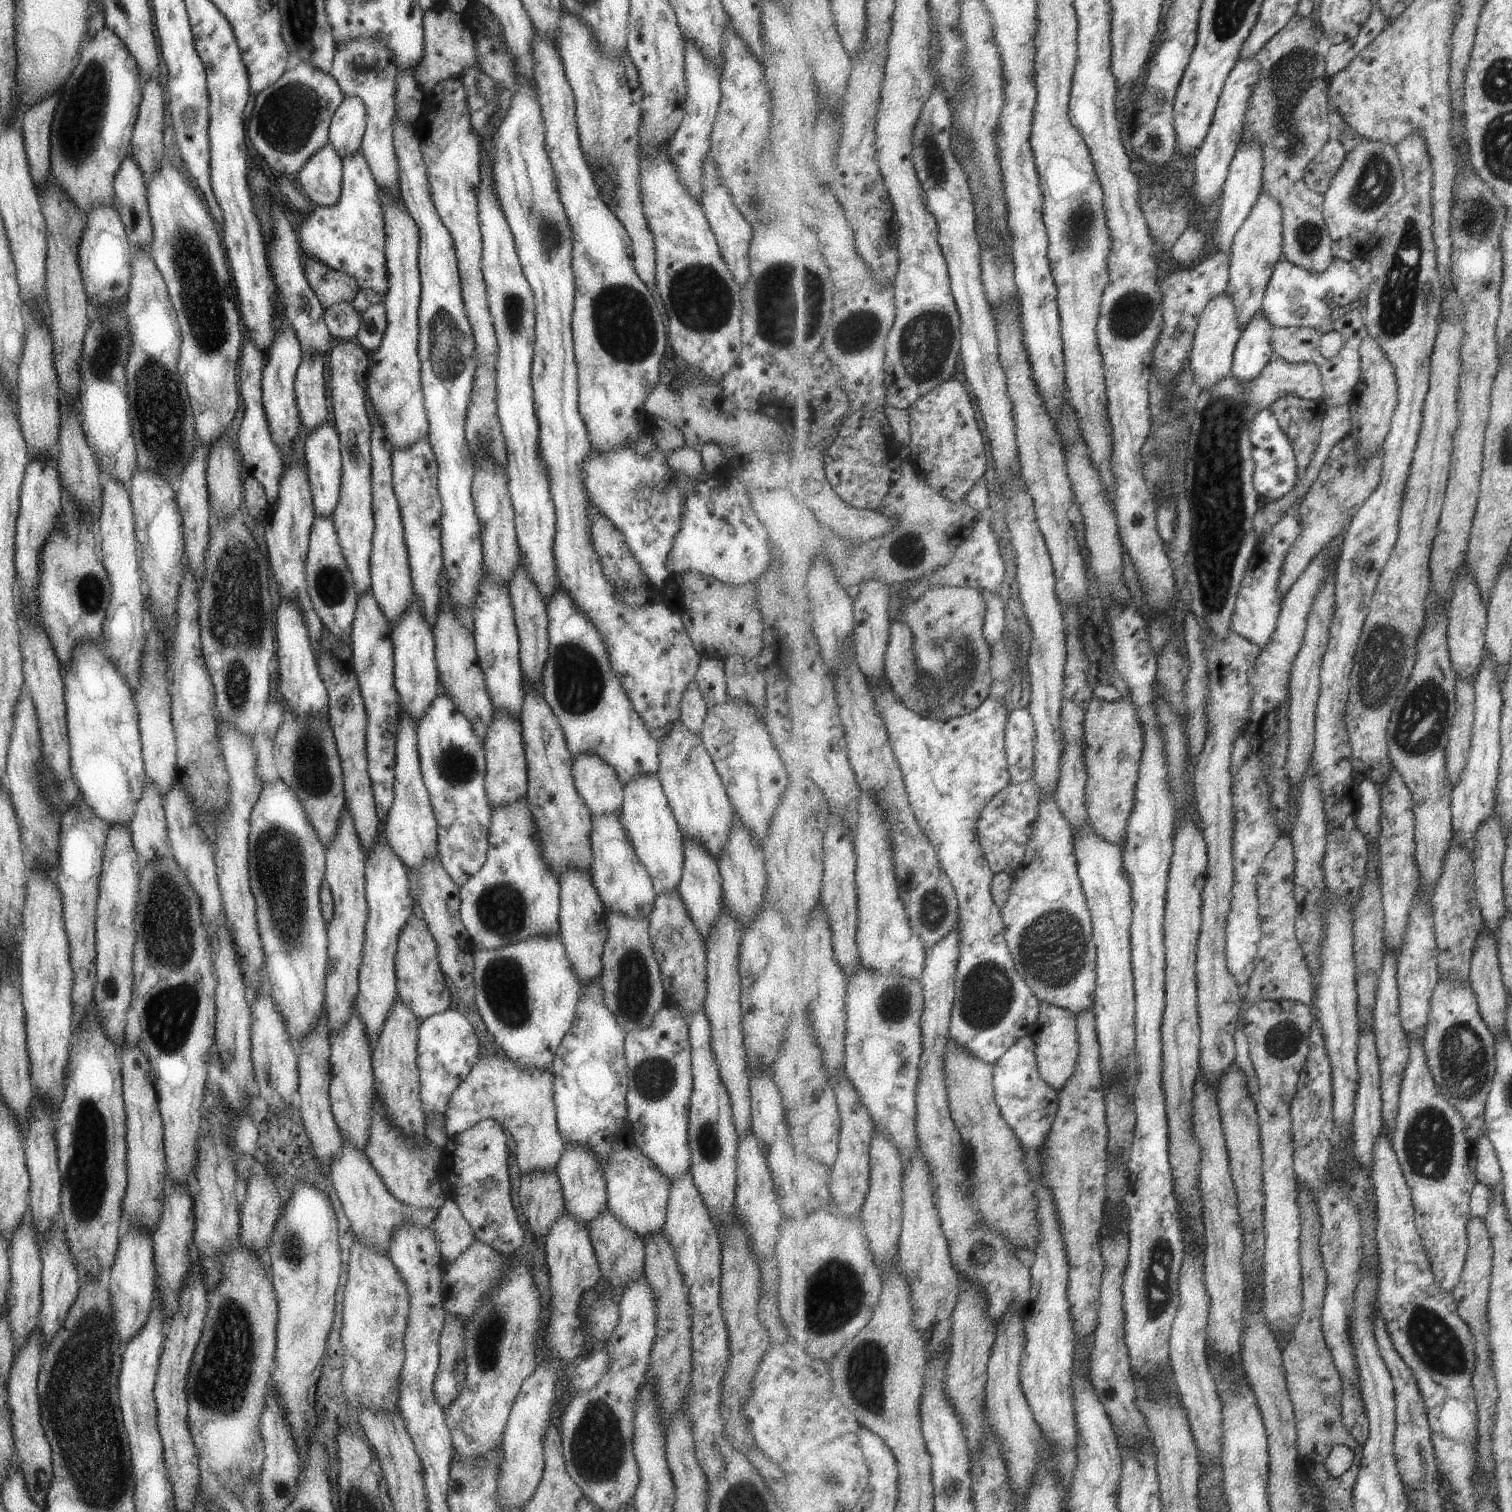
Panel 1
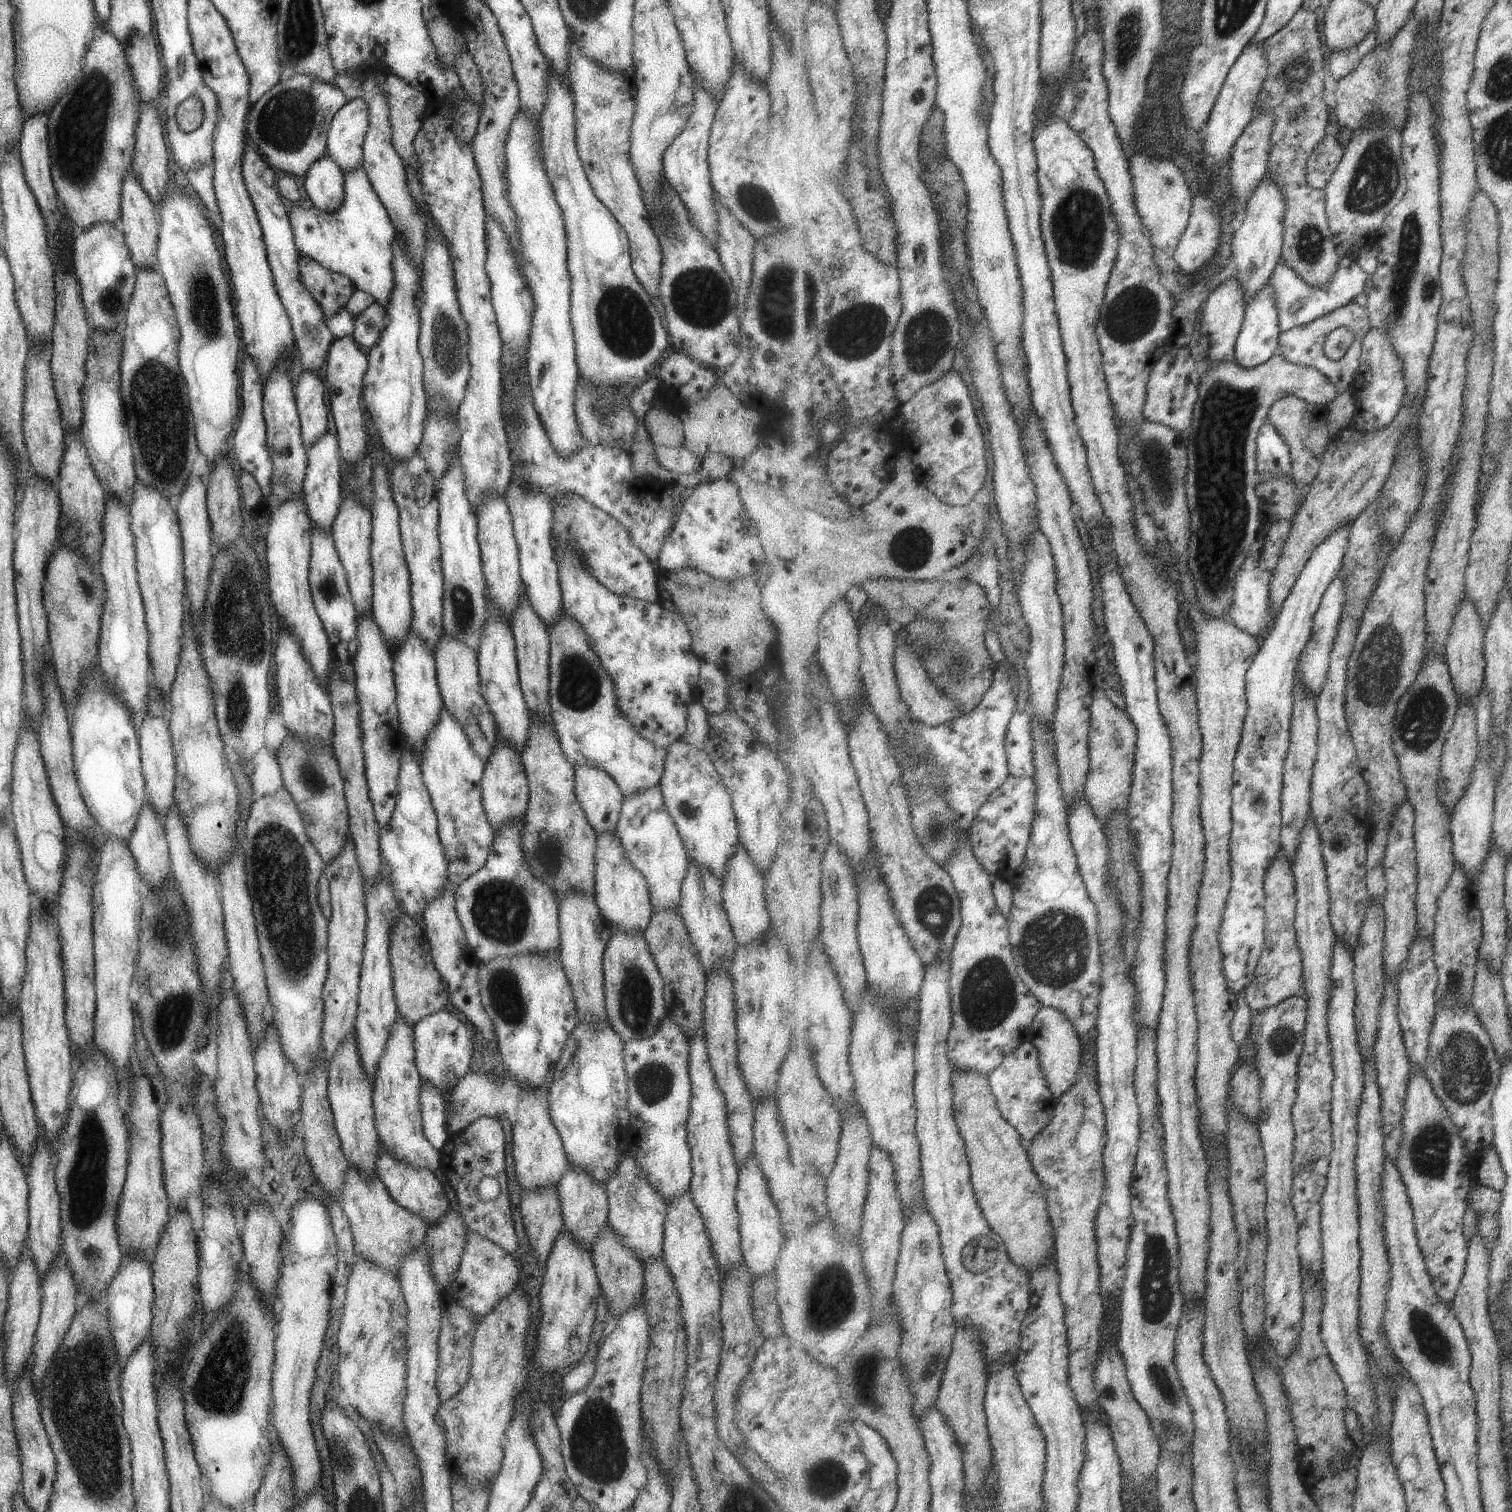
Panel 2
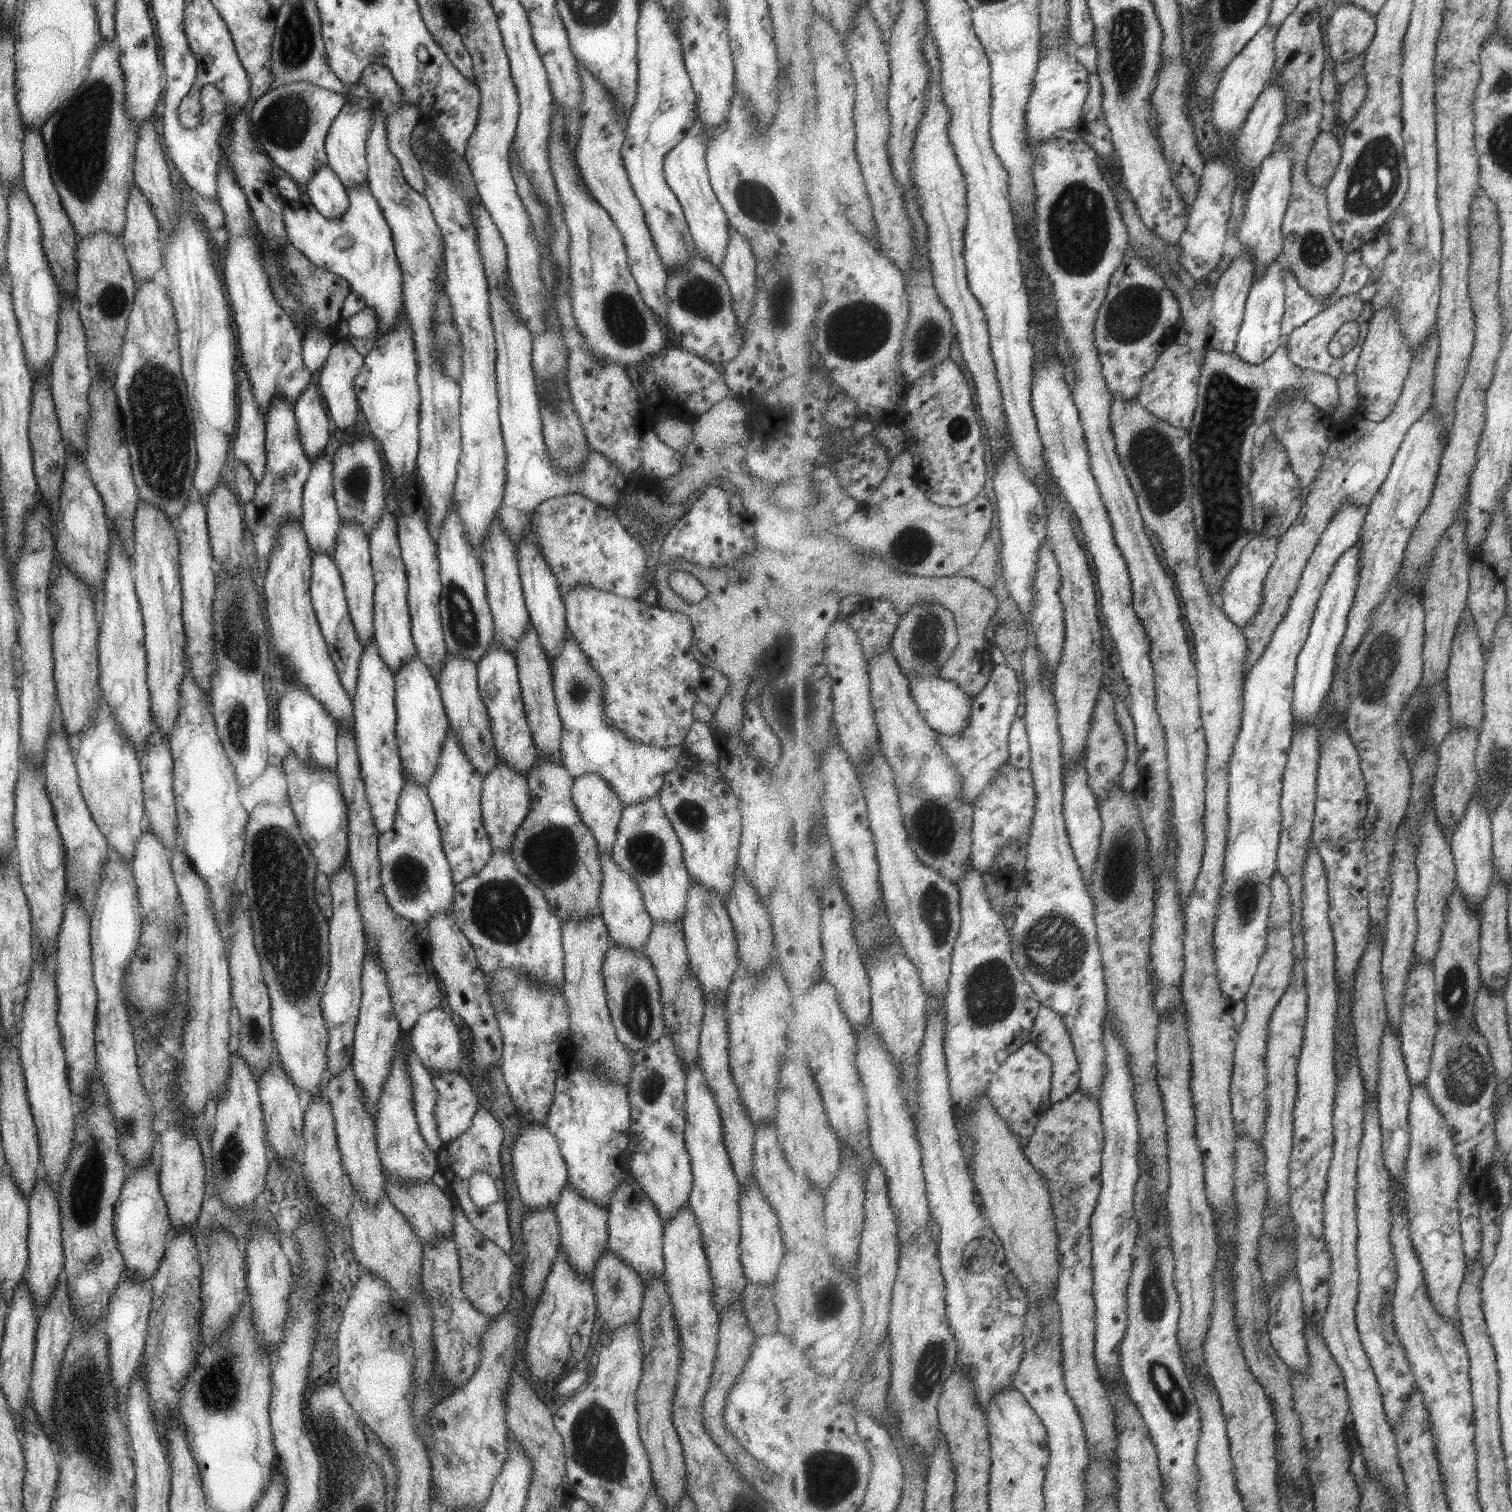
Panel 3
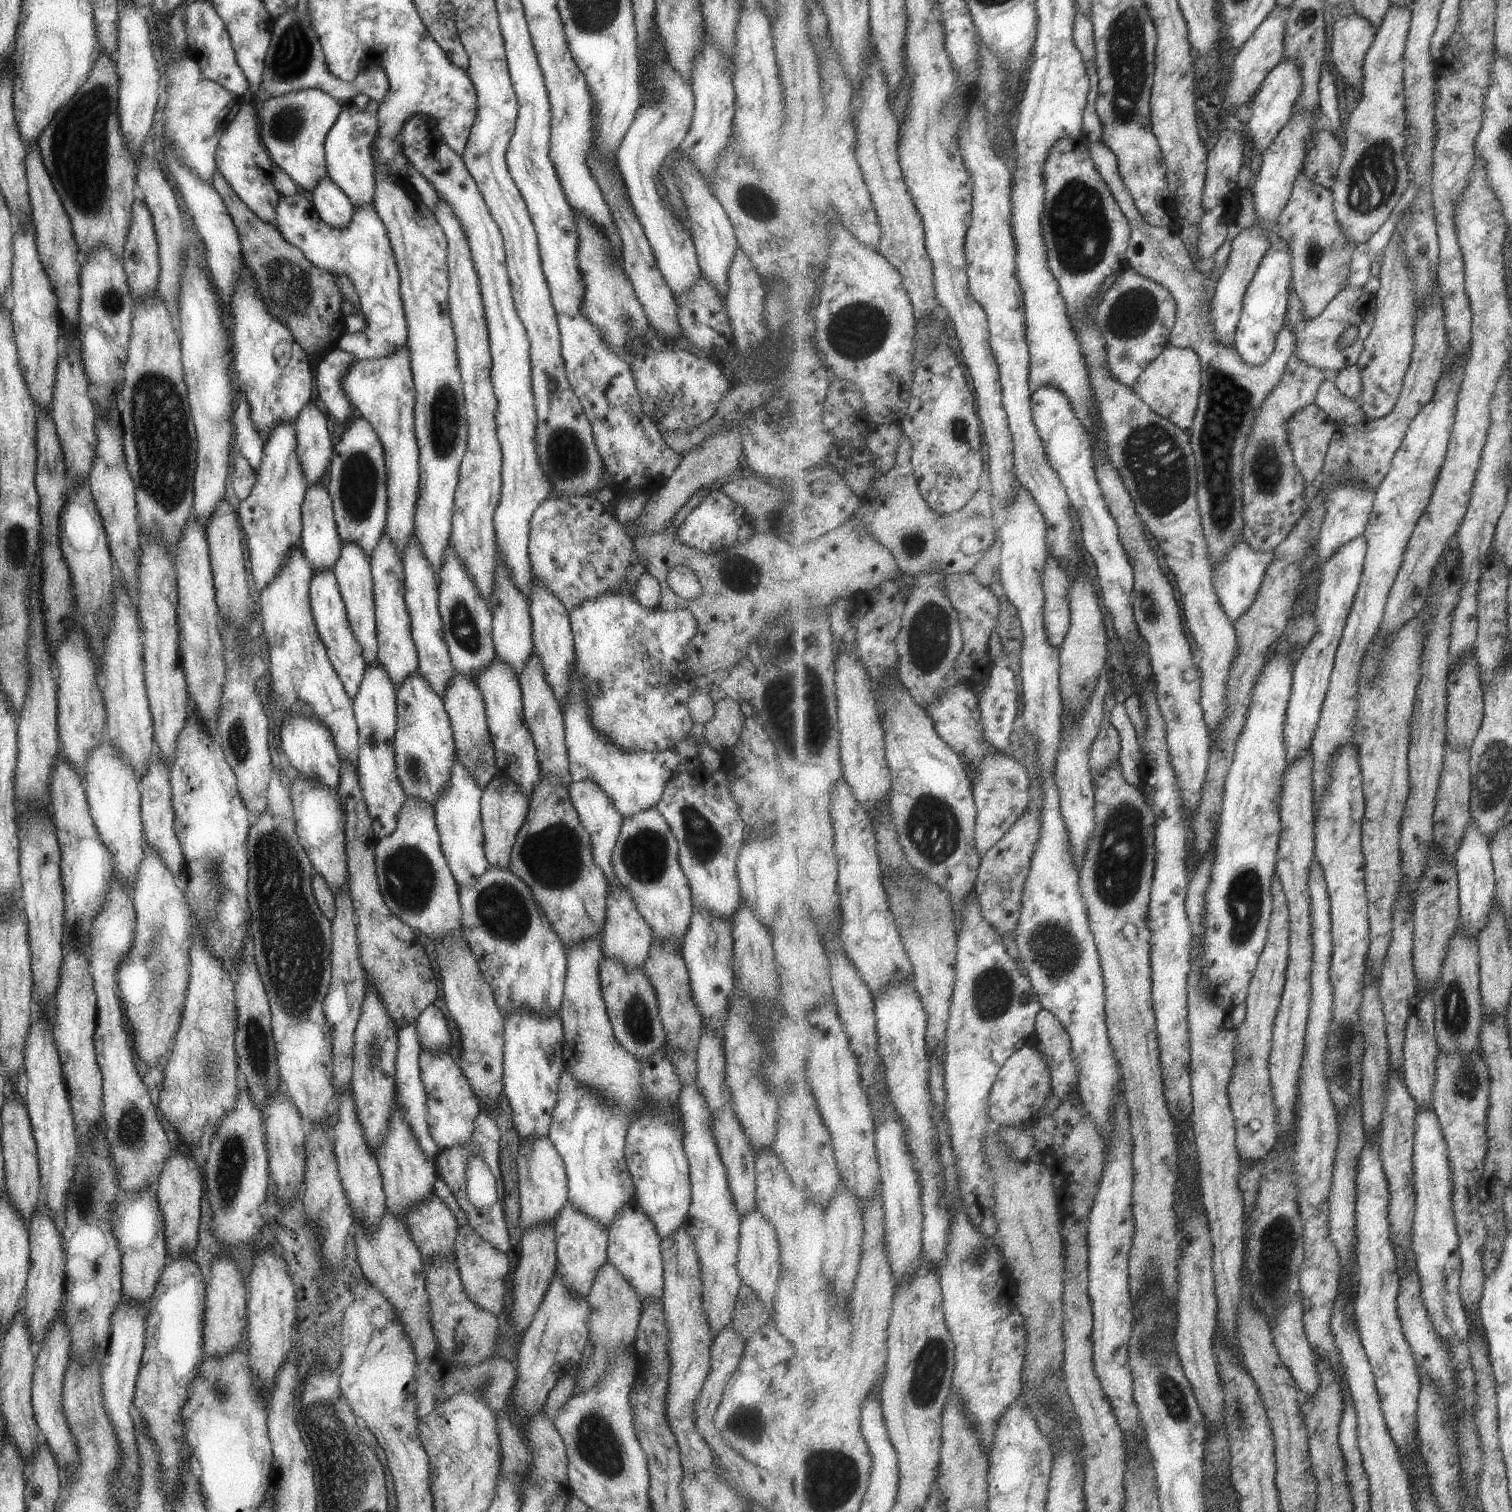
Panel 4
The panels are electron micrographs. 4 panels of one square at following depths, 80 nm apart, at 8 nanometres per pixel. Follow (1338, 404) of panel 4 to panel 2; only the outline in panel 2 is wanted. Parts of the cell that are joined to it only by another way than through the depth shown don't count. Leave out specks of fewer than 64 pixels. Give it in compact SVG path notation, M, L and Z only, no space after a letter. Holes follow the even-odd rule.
M1281 353L1260 367L1248 369L1235 361L1223 361L1207 370L1200 384L1198 401L1194 408L1194 423L1190 426L1188 502L1192 512L1188 566L1196 580L1201 608L1216 617L1227 617L1234 595L1234 582L1248 558L1250 548L1261 535L1261 499L1256 486L1258 474L1257 437L1268 418L1269 411L1283 396L1297 395L1314 405L1327 407L1339 394L1336 386L1319 370L1296 365Z

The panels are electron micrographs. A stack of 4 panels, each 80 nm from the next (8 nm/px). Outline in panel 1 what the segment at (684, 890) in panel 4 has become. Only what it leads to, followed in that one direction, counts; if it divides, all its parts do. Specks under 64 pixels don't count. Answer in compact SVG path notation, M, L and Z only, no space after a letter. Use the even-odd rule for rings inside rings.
M655 773L636 775L622 788L622 803L617 816L635 856L649 873L656 894L675 891L682 873L682 834Z

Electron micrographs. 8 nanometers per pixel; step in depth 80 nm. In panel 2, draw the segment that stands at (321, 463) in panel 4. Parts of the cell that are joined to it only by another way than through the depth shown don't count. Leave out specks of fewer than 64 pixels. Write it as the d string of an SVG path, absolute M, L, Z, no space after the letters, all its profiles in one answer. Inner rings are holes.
M302 370L292 390L300 422L300 437L305 449L326 432L327 426L327 408L323 404L324 385L316 372Z

